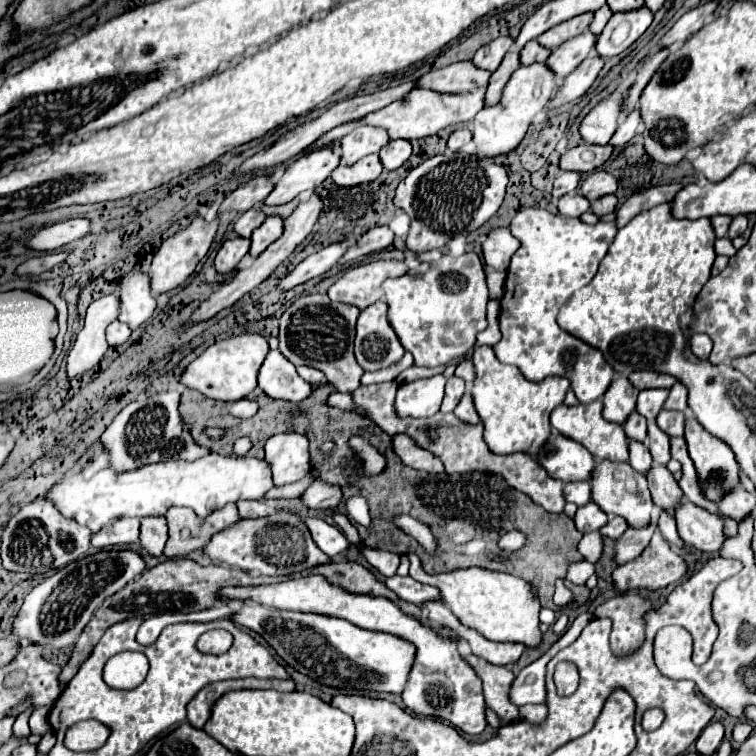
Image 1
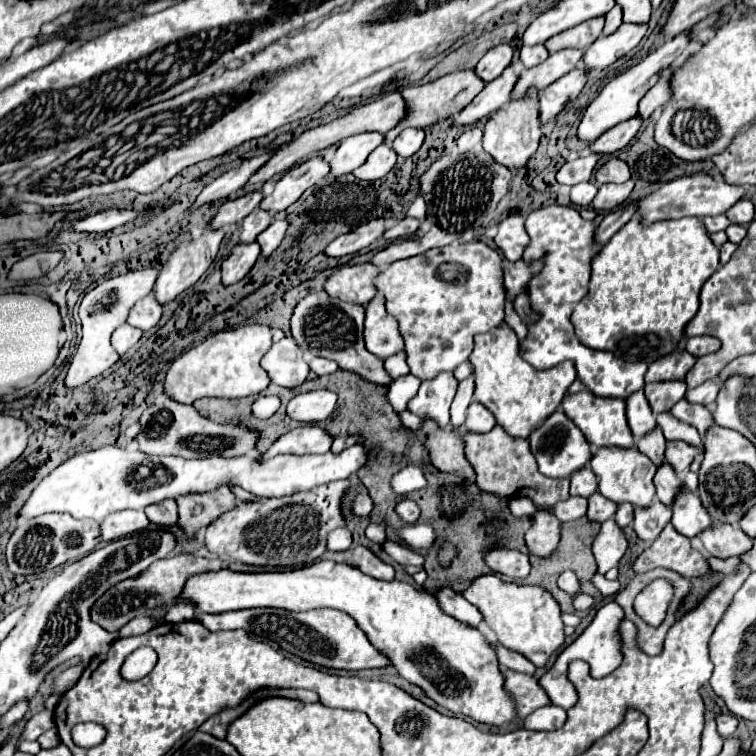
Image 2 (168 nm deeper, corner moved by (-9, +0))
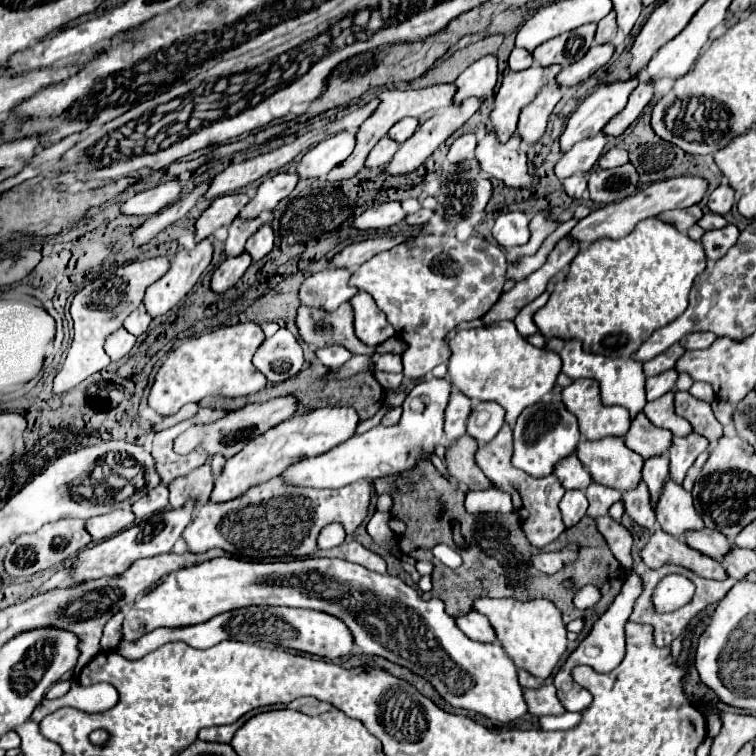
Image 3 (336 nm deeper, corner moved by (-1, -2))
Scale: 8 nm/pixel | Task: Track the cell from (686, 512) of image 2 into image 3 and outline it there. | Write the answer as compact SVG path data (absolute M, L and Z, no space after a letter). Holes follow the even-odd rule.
M703 529L703 531L693 531L693 533L687 533L685 537L687 545L713 557L713 559L723 559L723 555L727 555L735 543L725 539L721 533L715 533L711 529Z

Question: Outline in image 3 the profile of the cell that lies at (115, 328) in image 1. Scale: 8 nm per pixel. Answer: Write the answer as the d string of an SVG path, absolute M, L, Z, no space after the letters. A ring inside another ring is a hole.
M119 329L119 331L115 331L115 333L105 341L105 353L109 355L111 361L121 361L121 359L127 357L129 351L133 349L135 339L137 339L137 337L131 335L129 331Z

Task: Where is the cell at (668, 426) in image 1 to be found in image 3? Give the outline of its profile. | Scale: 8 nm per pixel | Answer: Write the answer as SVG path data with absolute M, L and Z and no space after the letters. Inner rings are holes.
M677 391L675 393L675 411L677 411L677 415L685 417L693 425L695 433L707 437L711 447L715 447L715 443L723 435L723 427L717 421L715 413L711 413L711 405L707 401L695 399L689 391Z

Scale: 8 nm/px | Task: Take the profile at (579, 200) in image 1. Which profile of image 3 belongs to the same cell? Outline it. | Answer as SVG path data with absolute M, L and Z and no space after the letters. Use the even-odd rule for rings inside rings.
M571 175L563 181L563 185L565 185L565 191L569 197L581 199L587 189L587 179L585 179L585 175Z

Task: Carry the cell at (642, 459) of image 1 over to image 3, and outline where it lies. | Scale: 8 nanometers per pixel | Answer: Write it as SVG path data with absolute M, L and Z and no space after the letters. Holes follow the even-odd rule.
M671 479L665 483L655 515L661 529L669 535L675 535L681 541L689 531L703 529L703 519L697 515L693 507L691 493L687 493L681 485L673 483Z

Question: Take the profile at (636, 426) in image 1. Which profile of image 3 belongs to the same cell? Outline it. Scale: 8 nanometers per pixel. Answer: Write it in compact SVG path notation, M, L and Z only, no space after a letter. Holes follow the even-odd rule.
M659 455L645 461L643 481L647 483L647 489L651 491L653 509L655 509L655 501L659 501L659 495L663 491L663 483L667 481L667 473L669 473L669 455Z

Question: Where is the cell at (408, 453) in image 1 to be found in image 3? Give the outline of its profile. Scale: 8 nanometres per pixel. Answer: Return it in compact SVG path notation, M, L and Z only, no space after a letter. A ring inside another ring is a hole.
M463 435L451 449L447 449L445 463L449 467L451 477L459 483L465 483L469 489L489 489L493 483L483 475L483 471L475 463L477 441L471 435Z

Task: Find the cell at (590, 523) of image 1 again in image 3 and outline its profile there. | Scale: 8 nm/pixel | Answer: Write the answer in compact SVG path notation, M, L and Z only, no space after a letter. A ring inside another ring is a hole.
M591 483L587 489L587 499L589 499L589 509L587 515L589 517L599 517L599 515L607 515L609 507L621 499L619 491L611 491L611 487L603 487L599 483Z

